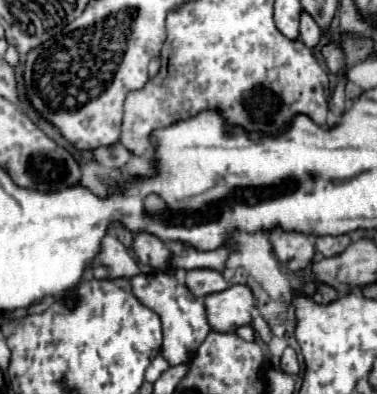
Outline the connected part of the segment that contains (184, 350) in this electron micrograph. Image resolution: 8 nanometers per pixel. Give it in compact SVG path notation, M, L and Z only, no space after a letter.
M151 272L151 274L137 274L131 278L131 290L135 298L147 306L149 310L157 312L163 324L163 344L161 344L161 356L169 362L169 366L179 366L189 362L191 354L199 348L199 344L205 340L205 336L211 332L203 300L195 298L185 284L181 284L173 274L169 272Z

